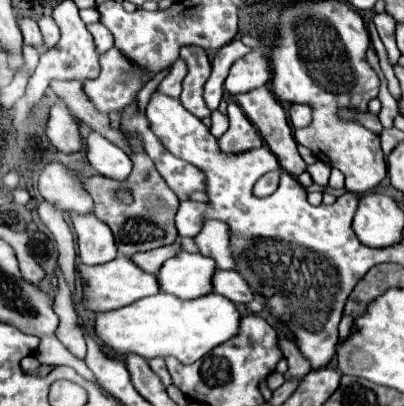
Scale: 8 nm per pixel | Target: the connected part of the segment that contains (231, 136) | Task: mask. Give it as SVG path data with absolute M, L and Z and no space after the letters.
M224 91L222 99L228 103L228 119L230 119L230 127L228 131L218 139L220 149L228 151L228 153L240 153L240 151L248 151L254 147L262 147L262 137L256 131L256 127L248 121L248 117L242 113L240 105L234 101L234 97Z

